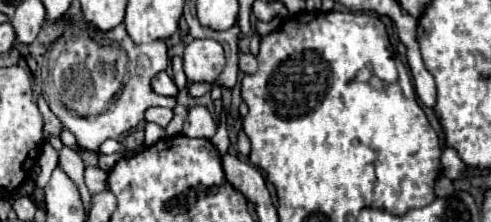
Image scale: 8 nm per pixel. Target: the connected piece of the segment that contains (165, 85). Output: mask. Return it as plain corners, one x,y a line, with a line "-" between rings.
166,71
158,73
152,81
152,89
158,93
158,95
166,95
166,97
176,97
178,95
178,87
174,85
174,81
168,77

